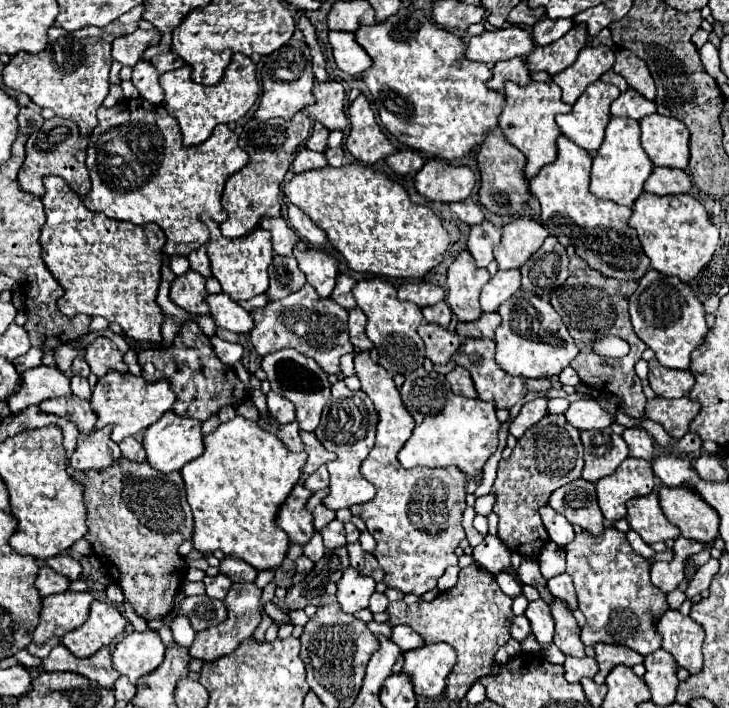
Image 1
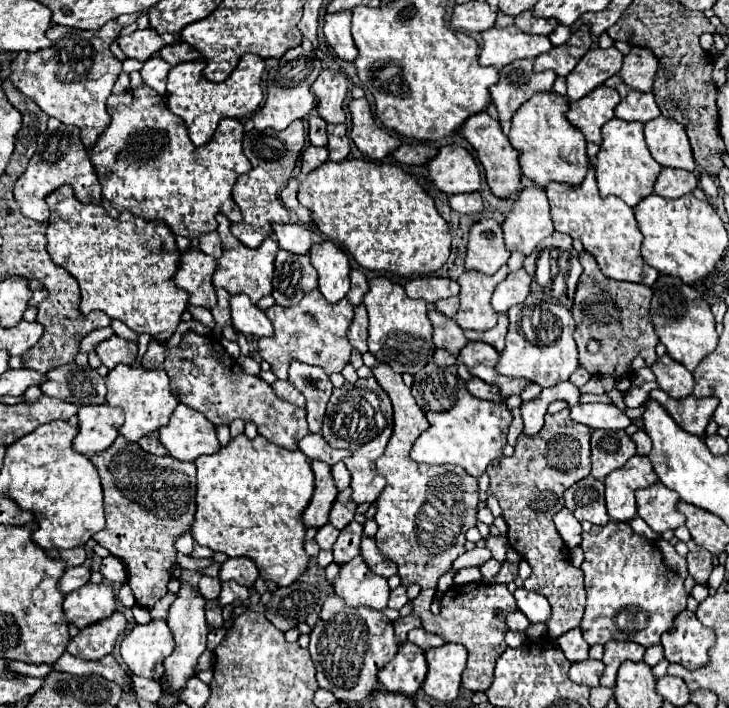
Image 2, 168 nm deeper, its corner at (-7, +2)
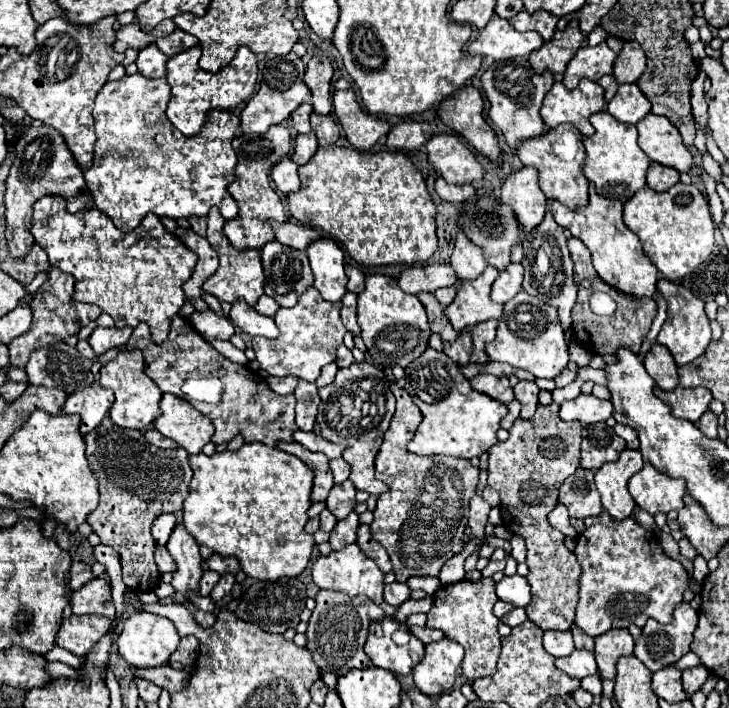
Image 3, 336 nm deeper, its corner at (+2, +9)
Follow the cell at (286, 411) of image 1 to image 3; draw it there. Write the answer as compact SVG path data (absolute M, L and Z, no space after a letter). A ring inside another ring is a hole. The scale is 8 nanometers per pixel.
M286 375L286 377L268 377L266 379L268 385L272 387L272 391L280 393L280 395L288 395L288 393L294 393L294 387L298 383L298 377L294 375Z

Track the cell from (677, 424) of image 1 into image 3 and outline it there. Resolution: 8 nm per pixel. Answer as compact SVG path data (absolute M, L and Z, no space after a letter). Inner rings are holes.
M656 387L654 391L664 403L668 403L672 407L676 417L684 417L692 423L698 423L700 415L708 409L708 403L712 401L710 391L704 387L696 387L696 389L676 387L674 391L662 391Z

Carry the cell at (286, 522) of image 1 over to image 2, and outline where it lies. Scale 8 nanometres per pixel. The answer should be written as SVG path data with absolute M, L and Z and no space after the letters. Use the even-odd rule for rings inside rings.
M311 462L311 468L315 474L315 492L311 496L311 502L303 510L301 520L307 528L321 528L329 520L329 510L337 496L337 488L333 486L329 464Z

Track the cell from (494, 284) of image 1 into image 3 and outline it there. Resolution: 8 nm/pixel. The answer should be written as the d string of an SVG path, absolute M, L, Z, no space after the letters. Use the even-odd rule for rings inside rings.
M510 263L494 281L492 287L492 299L498 303L510 301L522 287L522 265L520 263Z

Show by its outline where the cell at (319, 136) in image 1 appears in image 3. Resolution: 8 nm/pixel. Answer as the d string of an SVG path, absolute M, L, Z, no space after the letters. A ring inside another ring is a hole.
M302 103L294 113L292 113L292 123L294 129L298 133L310 133L310 113L312 113L312 105L310 103Z

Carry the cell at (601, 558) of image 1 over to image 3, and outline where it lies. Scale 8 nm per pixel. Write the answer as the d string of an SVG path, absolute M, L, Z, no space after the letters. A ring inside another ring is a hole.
M606 511L584 519L586 529L578 537L576 557L582 565L580 601L576 607L576 625L590 637L628 625L644 627L650 617L662 625L670 623L670 613L682 601L686 589L698 589L694 579L688 581L684 567L670 559L658 539L640 527L634 517L616 521Z

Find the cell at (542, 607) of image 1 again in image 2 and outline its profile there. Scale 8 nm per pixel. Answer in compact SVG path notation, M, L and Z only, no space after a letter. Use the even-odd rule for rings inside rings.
M517 588L513 596L517 598L517 608L529 618L529 622L533 622L533 624L537 624L537 622L547 624L549 622L551 606L545 596L537 594L537 592L529 592L525 588Z

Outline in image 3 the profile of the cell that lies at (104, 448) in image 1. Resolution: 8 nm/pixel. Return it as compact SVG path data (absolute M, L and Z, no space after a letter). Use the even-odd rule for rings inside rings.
M86 387L82 391L70 393L62 409L64 413L80 413L82 417L80 431L86 435L86 431L92 431L108 415L112 401L114 401L112 389Z

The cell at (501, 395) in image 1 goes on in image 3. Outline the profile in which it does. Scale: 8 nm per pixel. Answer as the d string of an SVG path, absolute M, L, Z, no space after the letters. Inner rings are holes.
M464 331L456 341L444 341L444 353L458 365L468 365L470 361L470 335Z

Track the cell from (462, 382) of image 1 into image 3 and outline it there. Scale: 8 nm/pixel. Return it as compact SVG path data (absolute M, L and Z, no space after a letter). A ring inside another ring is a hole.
M480 373L480 375L472 377L470 383L476 391L486 393L500 403L510 403L514 399L514 391L512 391L512 385L510 385L506 375L496 377L496 375L490 375L490 373Z

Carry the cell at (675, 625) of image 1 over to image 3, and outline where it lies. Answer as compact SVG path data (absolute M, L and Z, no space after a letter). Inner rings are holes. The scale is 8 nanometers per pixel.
M682 601L674 607L672 611L672 621L668 625L660 625L656 619L648 619L648 623L642 627L640 639L636 639L634 645L634 655L650 669L650 671L660 671L666 665L676 663L682 655L690 651L690 643L694 637L694 629L698 625L698 611L690 607L690 603Z

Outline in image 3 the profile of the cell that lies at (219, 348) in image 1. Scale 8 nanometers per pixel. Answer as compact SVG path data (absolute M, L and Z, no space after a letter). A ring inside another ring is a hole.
M204 311L196 317L194 321L194 315L190 317L190 323L192 327L196 327L196 331L200 335L204 335L204 339L212 341L212 339L230 339L234 335L234 325L230 319L226 319L224 315L216 315L214 311Z

